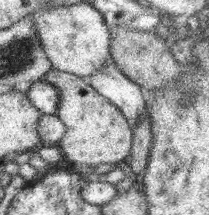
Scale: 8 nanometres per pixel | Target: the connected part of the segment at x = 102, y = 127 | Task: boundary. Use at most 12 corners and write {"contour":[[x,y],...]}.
{"contour":[[53,67],[72,165],[127,160],[132,126],[87,80]]}

